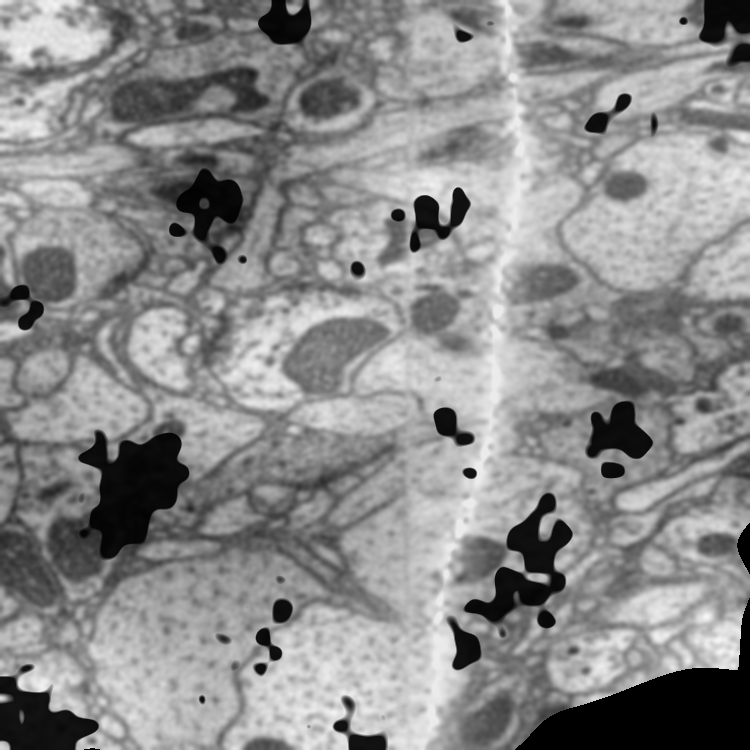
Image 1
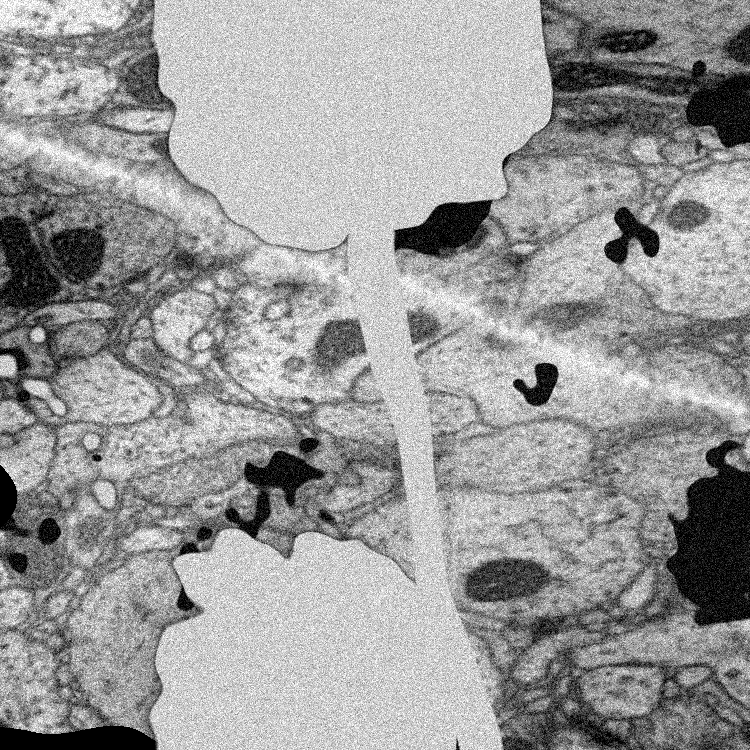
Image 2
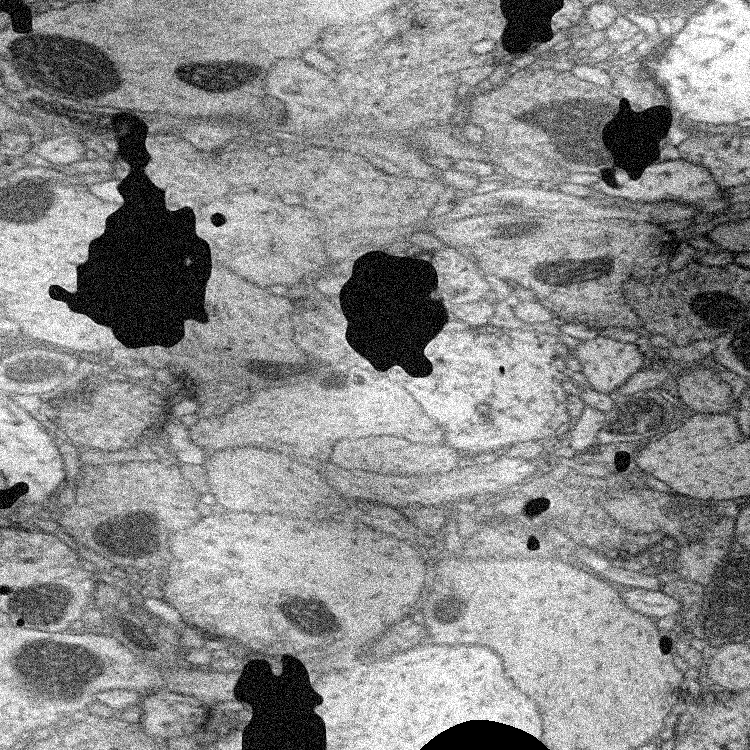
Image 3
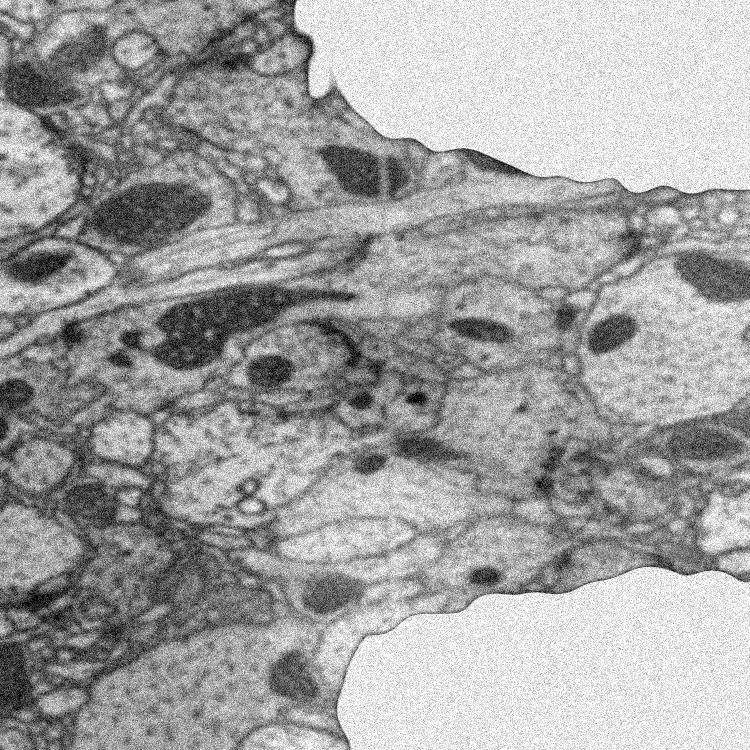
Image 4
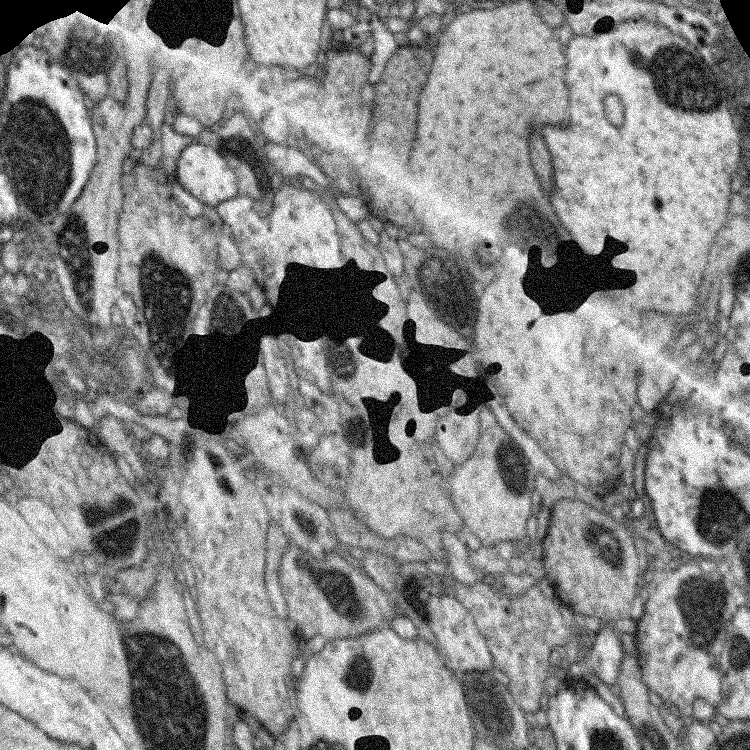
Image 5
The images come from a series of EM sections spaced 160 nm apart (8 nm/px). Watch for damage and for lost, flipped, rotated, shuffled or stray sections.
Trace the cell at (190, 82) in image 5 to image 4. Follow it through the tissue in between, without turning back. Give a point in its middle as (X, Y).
(36, 465)

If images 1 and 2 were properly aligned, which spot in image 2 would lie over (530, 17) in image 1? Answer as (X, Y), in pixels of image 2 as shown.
(599, 38)

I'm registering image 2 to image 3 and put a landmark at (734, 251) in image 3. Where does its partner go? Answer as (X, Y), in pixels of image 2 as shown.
(62, 183)

